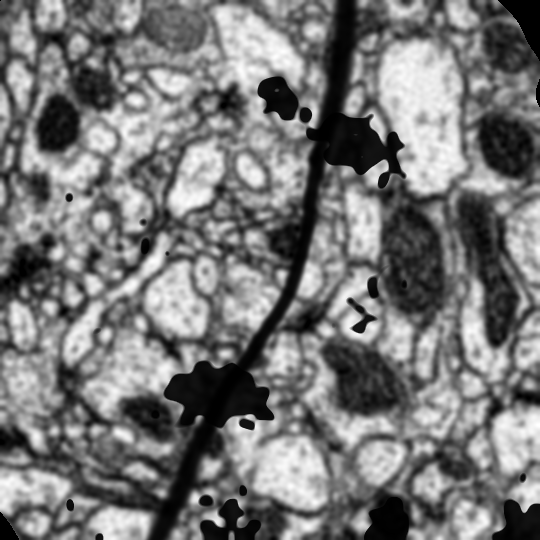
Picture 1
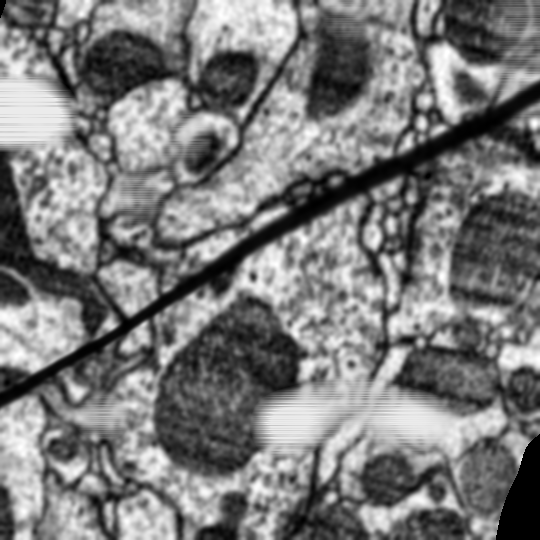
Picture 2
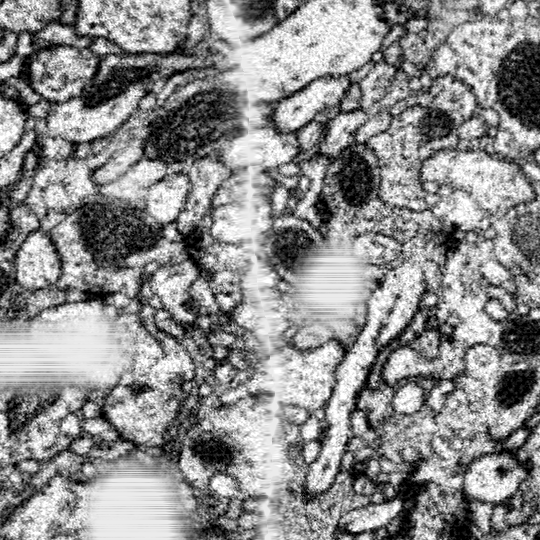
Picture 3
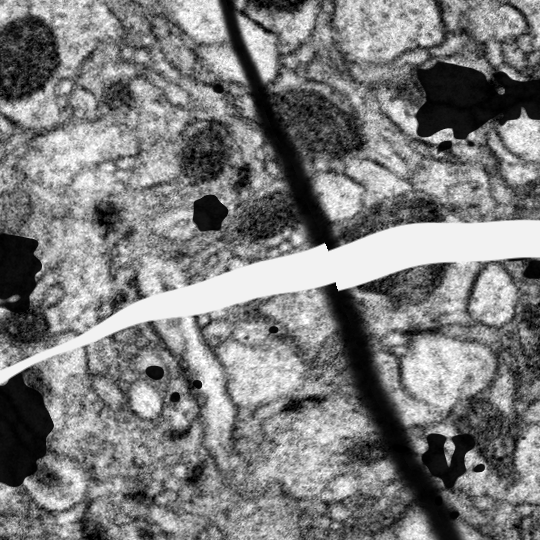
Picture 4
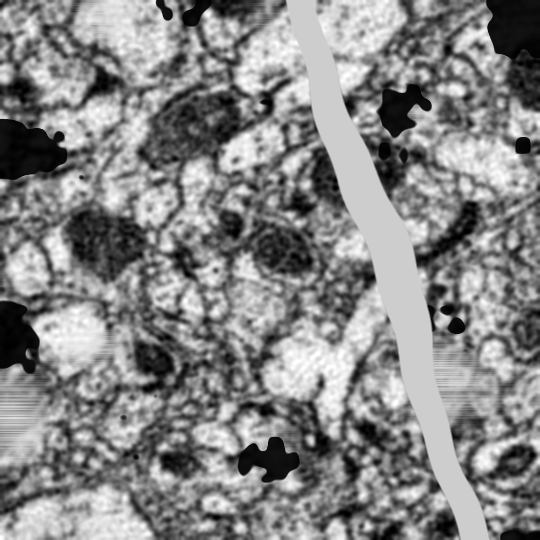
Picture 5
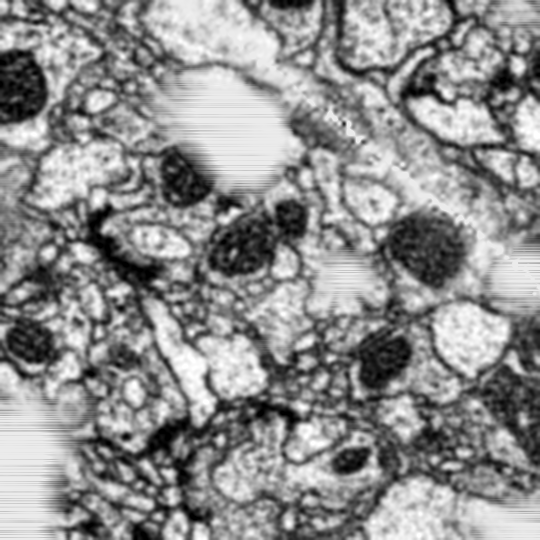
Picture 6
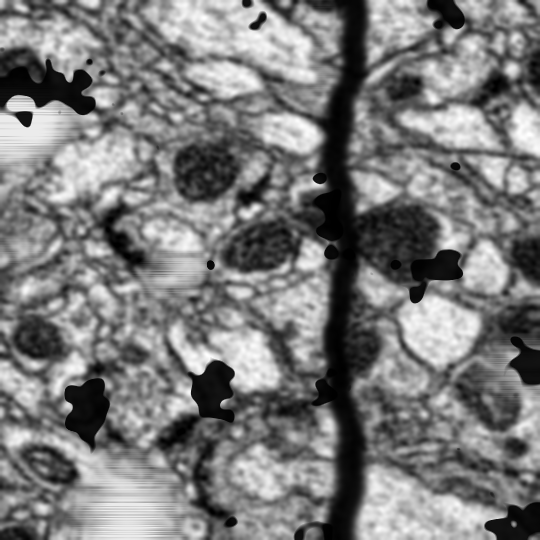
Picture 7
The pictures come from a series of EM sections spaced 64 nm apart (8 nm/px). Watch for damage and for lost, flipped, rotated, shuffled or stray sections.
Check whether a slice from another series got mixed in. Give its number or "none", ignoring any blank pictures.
2

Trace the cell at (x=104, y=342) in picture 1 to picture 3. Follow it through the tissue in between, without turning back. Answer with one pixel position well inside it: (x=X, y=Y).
(x=309, y=450)

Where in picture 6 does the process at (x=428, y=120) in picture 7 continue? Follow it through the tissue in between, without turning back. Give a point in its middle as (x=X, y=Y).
(x=466, y=123)

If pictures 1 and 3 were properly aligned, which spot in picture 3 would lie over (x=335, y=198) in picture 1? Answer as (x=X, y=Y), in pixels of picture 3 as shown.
(x=282, y=171)

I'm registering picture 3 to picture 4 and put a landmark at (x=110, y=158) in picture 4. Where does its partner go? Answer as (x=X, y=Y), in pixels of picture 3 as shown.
(x=445, y=183)

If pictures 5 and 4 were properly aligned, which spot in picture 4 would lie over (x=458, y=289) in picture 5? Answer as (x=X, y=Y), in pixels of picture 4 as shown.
(x=111, y=282)

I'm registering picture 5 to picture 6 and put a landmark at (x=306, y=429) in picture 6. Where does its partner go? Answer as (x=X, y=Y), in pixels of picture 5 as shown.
(x=223, y=429)

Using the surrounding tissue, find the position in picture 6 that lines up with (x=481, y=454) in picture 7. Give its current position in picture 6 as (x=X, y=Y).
(x=508, y=459)

